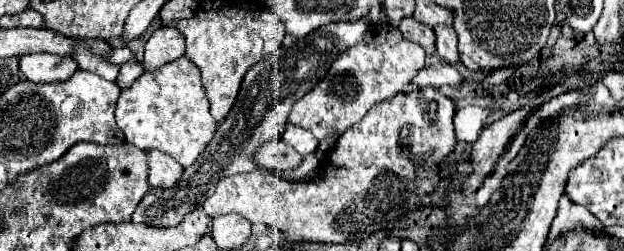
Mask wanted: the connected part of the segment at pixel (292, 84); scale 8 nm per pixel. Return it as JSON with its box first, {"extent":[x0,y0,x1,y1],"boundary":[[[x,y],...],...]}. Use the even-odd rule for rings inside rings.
{"extent":[133,21,367,227],"boundary":[[[367,21],[357,23],[329,23],[321,29],[309,33],[301,39],[301,45],[285,47],[279,55],[269,55],[257,65],[253,65],[241,85],[239,97],[225,117],[225,121],[217,127],[215,137],[199,155],[199,159],[183,169],[181,181],[173,189],[153,189],[149,191],[133,213],[133,223],[143,223],[151,227],[175,227],[183,221],[185,213],[201,207],[205,199],[211,197],[215,185],[229,175],[263,169],[255,163],[255,153],[265,141],[281,139],[285,131],[285,123],[289,111],[295,101],[299,101],[307,91],[311,91],[327,73],[331,63],[351,45],[357,45],[367,31]],[[281,91],[281,99],[279,99]]]}

